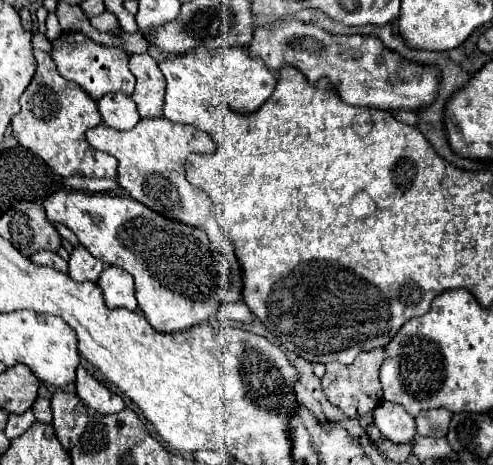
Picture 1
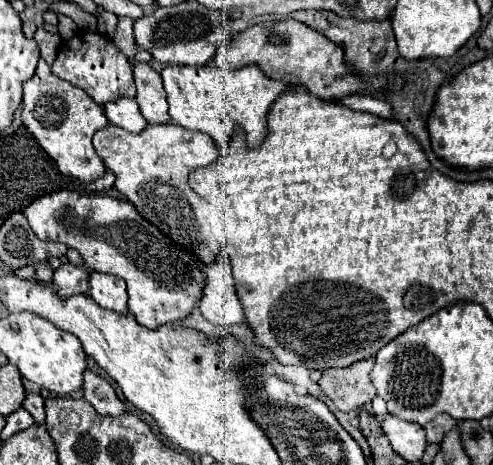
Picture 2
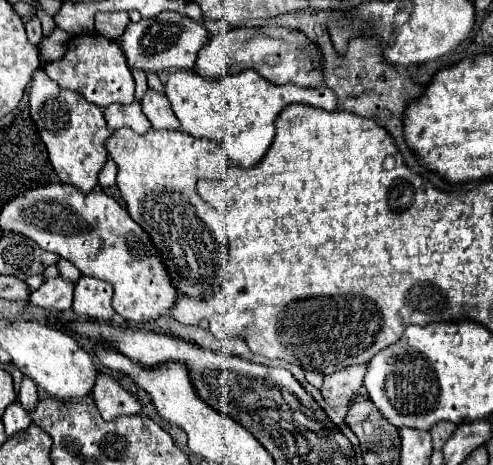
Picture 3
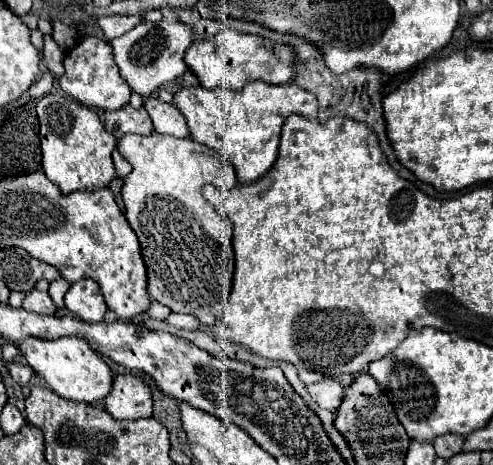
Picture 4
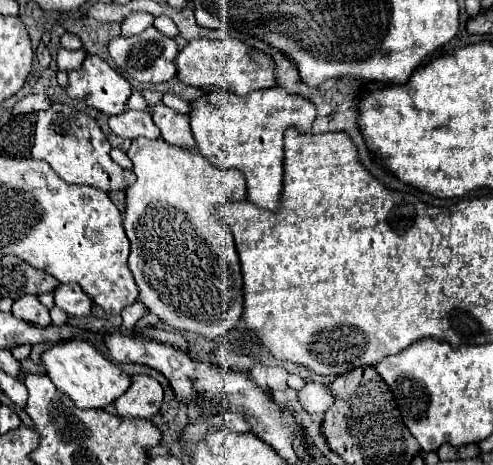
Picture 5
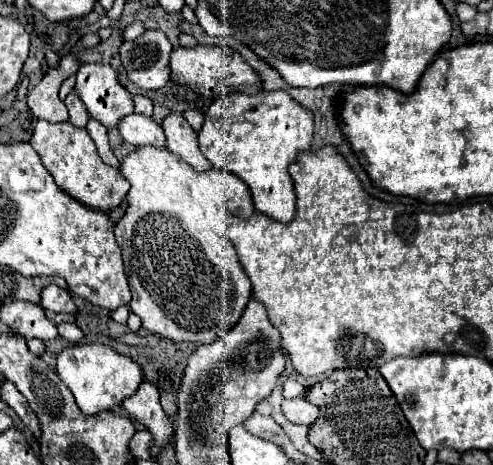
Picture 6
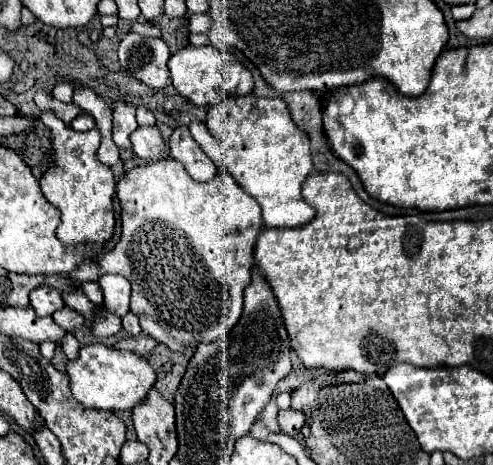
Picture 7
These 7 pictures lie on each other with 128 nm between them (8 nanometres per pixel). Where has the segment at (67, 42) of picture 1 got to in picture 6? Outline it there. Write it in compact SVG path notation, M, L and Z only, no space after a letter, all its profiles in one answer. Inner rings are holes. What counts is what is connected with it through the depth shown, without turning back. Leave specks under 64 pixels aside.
M82 64L76 72L76 92L84 100L90 116L106 128L118 128L118 122L134 112L132 94L120 88L112 66Z

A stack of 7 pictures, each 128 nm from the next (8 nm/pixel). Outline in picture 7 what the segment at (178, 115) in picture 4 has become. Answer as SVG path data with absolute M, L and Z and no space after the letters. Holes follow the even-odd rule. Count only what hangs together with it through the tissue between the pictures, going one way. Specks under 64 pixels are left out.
M176 128L176 132L172 132L170 150L172 150L172 158L182 162L186 172L196 182L208 182L216 176L218 170L216 170L214 162L196 144L196 140L190 136L188 128Z

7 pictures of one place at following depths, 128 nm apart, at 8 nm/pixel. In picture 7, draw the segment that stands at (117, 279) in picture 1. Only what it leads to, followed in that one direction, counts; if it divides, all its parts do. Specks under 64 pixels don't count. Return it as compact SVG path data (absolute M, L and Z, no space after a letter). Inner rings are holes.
M38 286L30 292L30 306L38 316L50 316L56 310L64 308L64 300L58 290L48 286Z

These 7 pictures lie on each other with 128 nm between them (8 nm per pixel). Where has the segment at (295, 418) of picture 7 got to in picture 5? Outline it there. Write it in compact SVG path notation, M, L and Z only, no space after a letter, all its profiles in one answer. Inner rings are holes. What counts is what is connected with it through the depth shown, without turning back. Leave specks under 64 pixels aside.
M308 382L300 392L298 400L308 414L324 414L332 406L332 396L324 384Z

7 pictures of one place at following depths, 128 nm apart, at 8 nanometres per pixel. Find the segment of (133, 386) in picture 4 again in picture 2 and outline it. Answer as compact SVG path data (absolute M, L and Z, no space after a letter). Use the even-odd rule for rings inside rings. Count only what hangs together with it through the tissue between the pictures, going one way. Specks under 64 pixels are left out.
M84 372L84 398L96 408L102 416L120 416L126 412L126 406L116 396L114 388L108 380L98 376L96 372Z

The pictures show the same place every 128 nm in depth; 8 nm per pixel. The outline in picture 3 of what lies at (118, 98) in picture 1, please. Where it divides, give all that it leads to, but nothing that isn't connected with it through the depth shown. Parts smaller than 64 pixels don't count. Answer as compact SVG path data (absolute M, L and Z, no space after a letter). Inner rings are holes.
M138 102L134 104L112 104L104 108L104 118L110 130L118 130L122 126L132 128L138 134L146 134L150 130L150 120L144 116Z

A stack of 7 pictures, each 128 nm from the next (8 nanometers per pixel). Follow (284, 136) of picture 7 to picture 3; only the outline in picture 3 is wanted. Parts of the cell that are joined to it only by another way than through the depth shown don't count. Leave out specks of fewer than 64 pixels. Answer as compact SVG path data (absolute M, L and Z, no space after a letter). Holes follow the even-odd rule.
M178 70L168 76L166 96L182 124L182 132L222 144L232 164L240 164L240 168L254 168L264 158L274 140L274 120L288 104L308 104L328 112L336 110L336 96L322 84L316 88L302 88L296 84L276 86L254 70L220 80L202 80L196 72Z

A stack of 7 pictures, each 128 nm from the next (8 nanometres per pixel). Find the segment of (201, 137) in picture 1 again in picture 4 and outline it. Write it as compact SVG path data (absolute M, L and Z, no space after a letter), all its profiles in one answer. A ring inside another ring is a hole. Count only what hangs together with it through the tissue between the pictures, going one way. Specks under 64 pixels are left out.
M152 132L150 136L126 134L118 142L118 150L134 166L132 174L124 178L122 198L126 204L126 220L138 236L142 258L146 264L148 296L168 306L172 312L196 316L200 326L204 328L218 326L234 280L232 222L228 218L222 218L214 210L214 206L204 200L202 186L212 184L220 190L232 190L238 184L234 166L224 156L212 152L212 148L204 148L192 138L180 140L158 132Z

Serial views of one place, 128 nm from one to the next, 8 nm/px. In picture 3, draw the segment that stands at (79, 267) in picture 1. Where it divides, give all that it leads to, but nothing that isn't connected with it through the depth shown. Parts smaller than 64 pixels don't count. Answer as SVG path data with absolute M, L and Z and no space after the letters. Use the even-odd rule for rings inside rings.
M60 276L46 280L38 290L32 292L30 304L36 308L46 308L46 310L70 310L72 306L72 288L74 284L64 282Z

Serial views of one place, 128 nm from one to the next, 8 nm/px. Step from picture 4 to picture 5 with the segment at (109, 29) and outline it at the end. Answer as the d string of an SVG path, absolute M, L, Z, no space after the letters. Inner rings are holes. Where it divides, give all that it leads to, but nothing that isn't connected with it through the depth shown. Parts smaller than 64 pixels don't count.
M132 14L122 22L122 36L134 36L144 32L148 26L152 26L154 16L150 14Z

